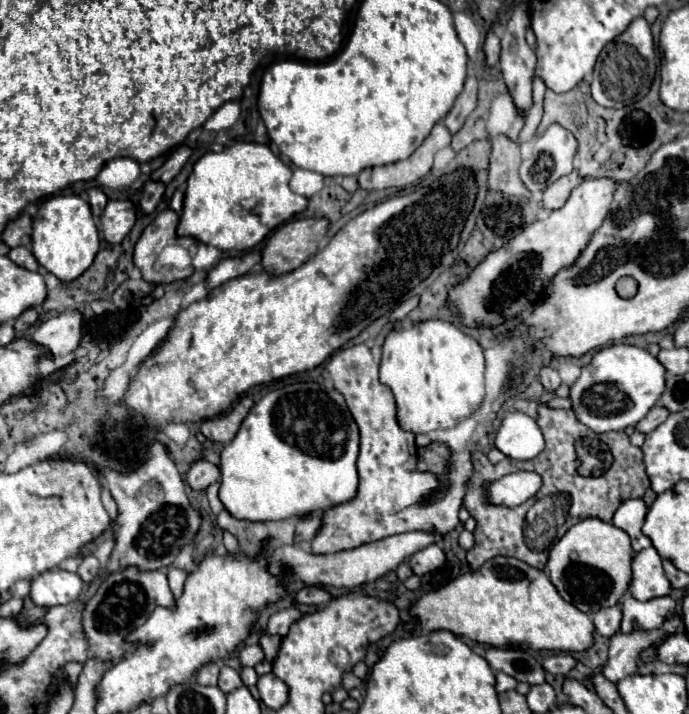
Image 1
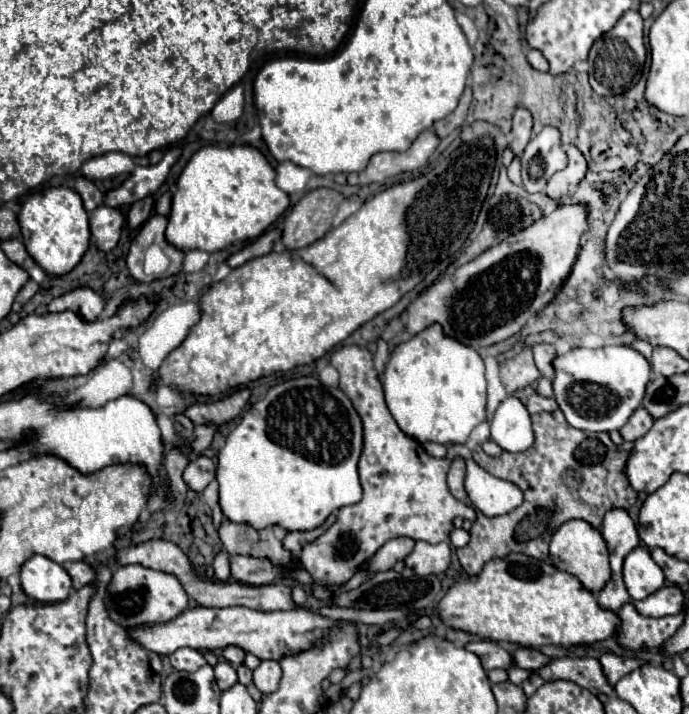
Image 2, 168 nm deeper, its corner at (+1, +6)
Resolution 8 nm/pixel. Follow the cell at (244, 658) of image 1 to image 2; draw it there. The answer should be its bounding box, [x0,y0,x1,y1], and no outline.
[223,646,245,666]

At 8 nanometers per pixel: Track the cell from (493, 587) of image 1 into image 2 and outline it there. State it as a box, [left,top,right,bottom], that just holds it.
[437,554,619,648]

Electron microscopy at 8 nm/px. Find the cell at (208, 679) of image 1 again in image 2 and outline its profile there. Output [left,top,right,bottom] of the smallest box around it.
[171,648,207,672]

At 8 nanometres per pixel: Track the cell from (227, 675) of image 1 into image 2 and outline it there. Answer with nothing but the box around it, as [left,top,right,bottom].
[215,660,237,690]

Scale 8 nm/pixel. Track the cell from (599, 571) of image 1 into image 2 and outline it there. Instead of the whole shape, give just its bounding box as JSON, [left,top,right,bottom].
[549,520,611,594]

